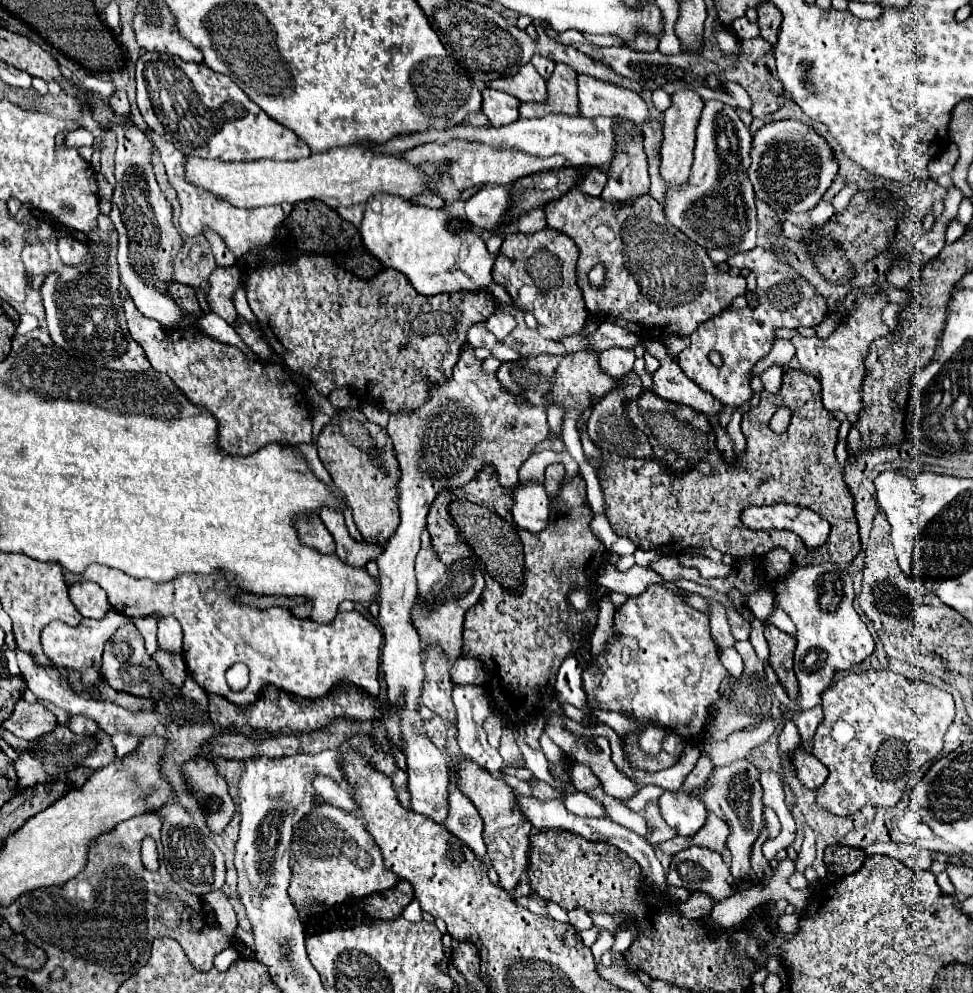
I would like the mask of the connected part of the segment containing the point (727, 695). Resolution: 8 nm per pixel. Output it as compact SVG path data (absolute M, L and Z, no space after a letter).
M742 640L736 642L734 648L740 652L740 656L744 658L744 672L740 678L726 678L720 684L720 702L716 704L716 710L712 714L712 722L708 724L708 728L702 733L702 742L710 742L710 740L726 740L732 732L738 732L750 724L758 724L762 720L766 720L770 716L770 706L772 706L772 696L768 690L768 682L766 682L766 674L764 674L764 666L758 660L750 640Z

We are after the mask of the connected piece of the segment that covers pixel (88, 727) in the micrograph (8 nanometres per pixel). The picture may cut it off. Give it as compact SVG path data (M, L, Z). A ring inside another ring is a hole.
M68 714L68 728L76 734L90 734L98 730L98 724L82 714Z

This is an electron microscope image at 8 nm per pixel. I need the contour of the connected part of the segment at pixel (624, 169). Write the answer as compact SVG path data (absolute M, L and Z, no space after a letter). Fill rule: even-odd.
M620 120L620 146L614 162L608 170L608 184L600 198L604 202L622 202L630 204L632 200L648 194L648 162L642 150L642 138L636 134L638 126L632 122Z

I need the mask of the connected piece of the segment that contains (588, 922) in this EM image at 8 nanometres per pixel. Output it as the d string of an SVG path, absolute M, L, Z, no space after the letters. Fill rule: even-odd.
M584 908L570 910L568 916L570 916L570 924L572 924L578 932L582 932L582 930L586 930L586 928L592 928L592 916L590 916Z

